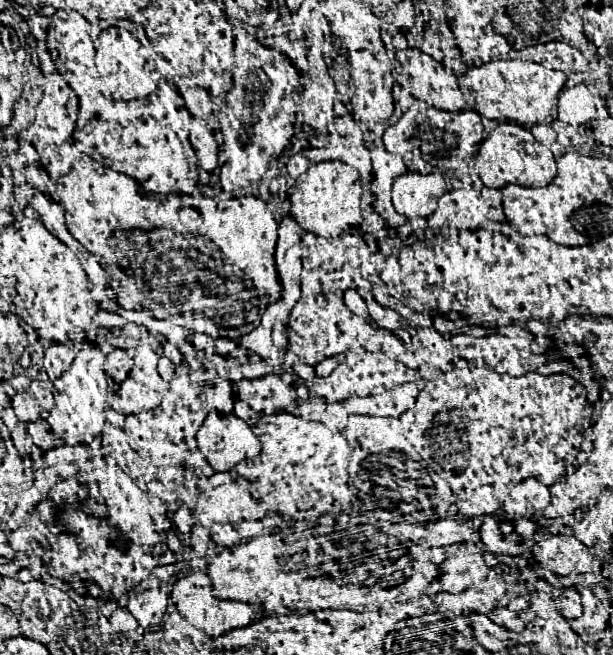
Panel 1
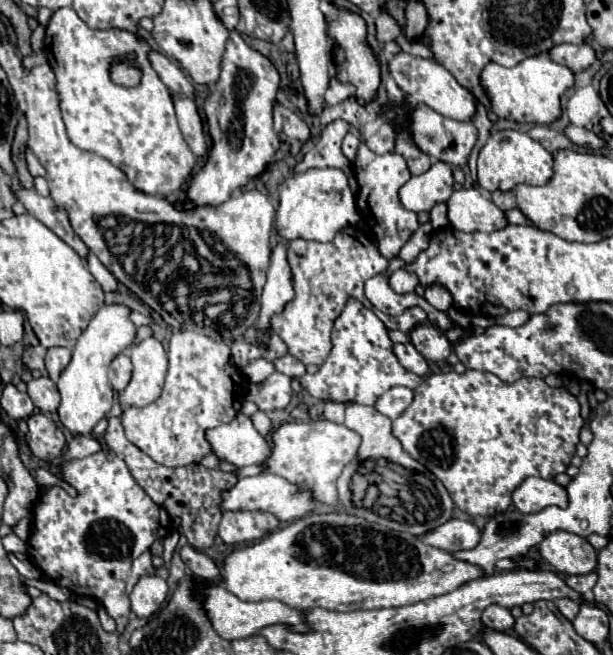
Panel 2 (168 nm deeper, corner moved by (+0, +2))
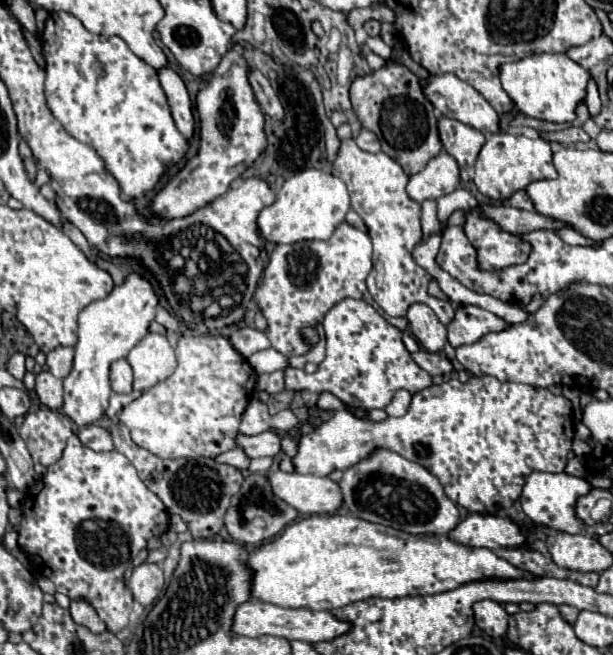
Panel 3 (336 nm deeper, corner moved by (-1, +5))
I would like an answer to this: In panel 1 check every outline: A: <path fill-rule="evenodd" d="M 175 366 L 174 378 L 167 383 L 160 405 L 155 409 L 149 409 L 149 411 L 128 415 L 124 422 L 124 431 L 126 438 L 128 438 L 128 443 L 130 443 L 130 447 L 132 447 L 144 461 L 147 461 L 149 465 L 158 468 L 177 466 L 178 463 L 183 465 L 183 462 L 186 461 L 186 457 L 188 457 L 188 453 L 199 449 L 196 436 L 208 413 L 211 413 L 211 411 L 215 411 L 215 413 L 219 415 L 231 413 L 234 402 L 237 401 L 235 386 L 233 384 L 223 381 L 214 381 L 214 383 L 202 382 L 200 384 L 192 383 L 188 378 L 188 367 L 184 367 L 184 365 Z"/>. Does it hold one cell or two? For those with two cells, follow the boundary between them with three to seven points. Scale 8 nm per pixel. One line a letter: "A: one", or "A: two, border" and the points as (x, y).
A: one

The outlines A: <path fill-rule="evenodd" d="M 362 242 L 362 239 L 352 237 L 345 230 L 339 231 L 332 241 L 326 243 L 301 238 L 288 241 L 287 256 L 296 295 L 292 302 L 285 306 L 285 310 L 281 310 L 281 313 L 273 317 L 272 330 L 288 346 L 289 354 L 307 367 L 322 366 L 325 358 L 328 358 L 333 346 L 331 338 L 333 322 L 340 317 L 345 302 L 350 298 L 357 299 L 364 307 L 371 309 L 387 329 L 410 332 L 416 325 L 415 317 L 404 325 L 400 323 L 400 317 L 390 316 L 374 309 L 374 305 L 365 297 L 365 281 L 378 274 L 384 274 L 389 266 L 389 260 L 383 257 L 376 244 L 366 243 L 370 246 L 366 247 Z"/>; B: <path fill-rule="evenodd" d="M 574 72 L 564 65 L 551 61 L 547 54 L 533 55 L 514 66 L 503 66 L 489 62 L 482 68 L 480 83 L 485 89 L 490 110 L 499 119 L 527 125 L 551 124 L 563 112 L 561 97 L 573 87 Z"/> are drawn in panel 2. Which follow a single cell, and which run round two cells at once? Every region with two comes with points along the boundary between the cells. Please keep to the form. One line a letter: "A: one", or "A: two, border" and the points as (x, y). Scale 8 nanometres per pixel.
A: one
B: one

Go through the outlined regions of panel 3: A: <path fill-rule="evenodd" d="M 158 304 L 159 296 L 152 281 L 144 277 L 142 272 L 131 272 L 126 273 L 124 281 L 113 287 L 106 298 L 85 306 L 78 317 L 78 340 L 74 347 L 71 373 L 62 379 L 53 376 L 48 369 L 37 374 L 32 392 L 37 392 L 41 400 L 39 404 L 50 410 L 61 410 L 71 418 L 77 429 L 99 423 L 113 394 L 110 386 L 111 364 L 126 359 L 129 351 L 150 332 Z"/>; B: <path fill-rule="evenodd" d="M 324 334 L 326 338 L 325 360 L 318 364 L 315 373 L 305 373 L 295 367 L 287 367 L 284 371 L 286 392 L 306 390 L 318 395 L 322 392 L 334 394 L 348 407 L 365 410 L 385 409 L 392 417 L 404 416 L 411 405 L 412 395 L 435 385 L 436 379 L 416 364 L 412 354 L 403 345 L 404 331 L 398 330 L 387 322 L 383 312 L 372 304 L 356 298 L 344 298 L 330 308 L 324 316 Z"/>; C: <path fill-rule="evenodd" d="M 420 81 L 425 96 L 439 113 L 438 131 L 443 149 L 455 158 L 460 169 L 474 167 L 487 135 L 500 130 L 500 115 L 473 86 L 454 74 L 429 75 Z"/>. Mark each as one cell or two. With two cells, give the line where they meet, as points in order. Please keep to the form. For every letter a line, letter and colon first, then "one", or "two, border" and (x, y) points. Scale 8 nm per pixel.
A: two, border (62, 379), (63, 403), (61, 409)
B: two, border (412, 394), (406, 389), (401, 388), (383, 408)
C: two, border (439, 116), (457, 119), (487, 134)

